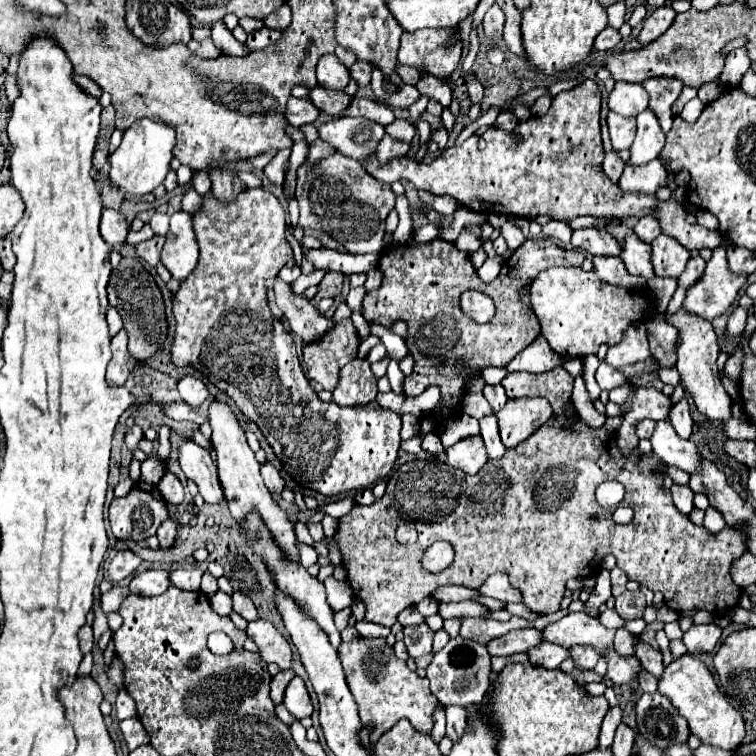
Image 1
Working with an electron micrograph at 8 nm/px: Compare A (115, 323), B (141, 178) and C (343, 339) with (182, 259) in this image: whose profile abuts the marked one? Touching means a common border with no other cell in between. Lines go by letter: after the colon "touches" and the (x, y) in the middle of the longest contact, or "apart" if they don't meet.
A: apart
B: apart
C: apart

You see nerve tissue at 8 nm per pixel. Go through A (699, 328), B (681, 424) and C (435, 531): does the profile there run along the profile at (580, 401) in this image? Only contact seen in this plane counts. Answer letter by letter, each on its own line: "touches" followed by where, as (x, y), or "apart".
A: apart
B: apart
C: touches (587, 424)

